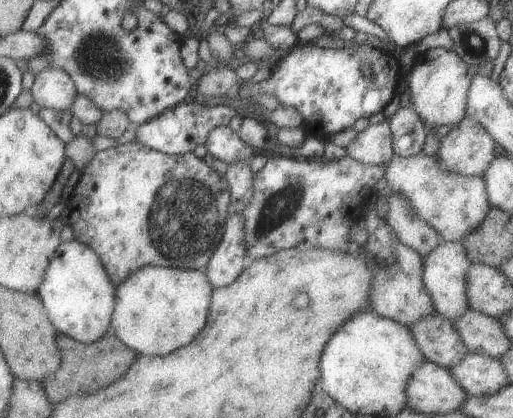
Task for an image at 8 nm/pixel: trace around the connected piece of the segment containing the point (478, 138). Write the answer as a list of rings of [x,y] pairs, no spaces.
[[[463,117],[444,136],[433,155],[441,170],[481,177],[495,156],[495,139],[471,117]]]

